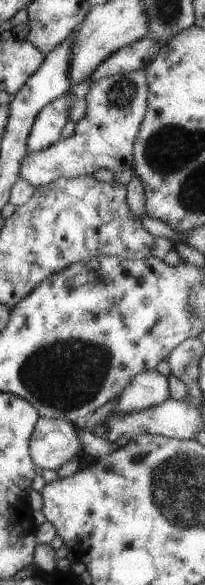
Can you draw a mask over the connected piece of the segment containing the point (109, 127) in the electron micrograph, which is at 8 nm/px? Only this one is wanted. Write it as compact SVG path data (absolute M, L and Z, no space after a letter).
M144 70L109 75L97 82L89 82L88 87L84 95L86 110L75 122L73 132L59 138L45 150L29 152L21 160L19 177L27 180L31 186L46 185L61 177L92 176L100 169L113 174L132 170L132 144L146 110L148 88Z

